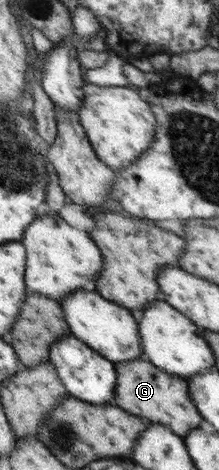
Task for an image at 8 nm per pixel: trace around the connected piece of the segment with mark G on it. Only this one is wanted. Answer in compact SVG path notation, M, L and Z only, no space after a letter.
M146 357L134 361L118 362L118 386L115 404L135 416L147 418L157 424L167 424L175 434L184 438L203 422L202 414L190 397L190 383L176 374L165 372Z

